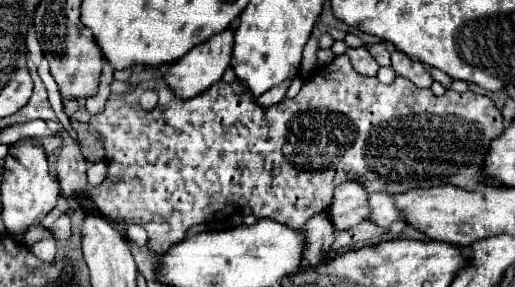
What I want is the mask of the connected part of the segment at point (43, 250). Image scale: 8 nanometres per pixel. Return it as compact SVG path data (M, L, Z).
M55 239L37 241L35 245L31 245L31 251L33 251L33 255L35 255L39 261L53 263L53 259L55 259Z

